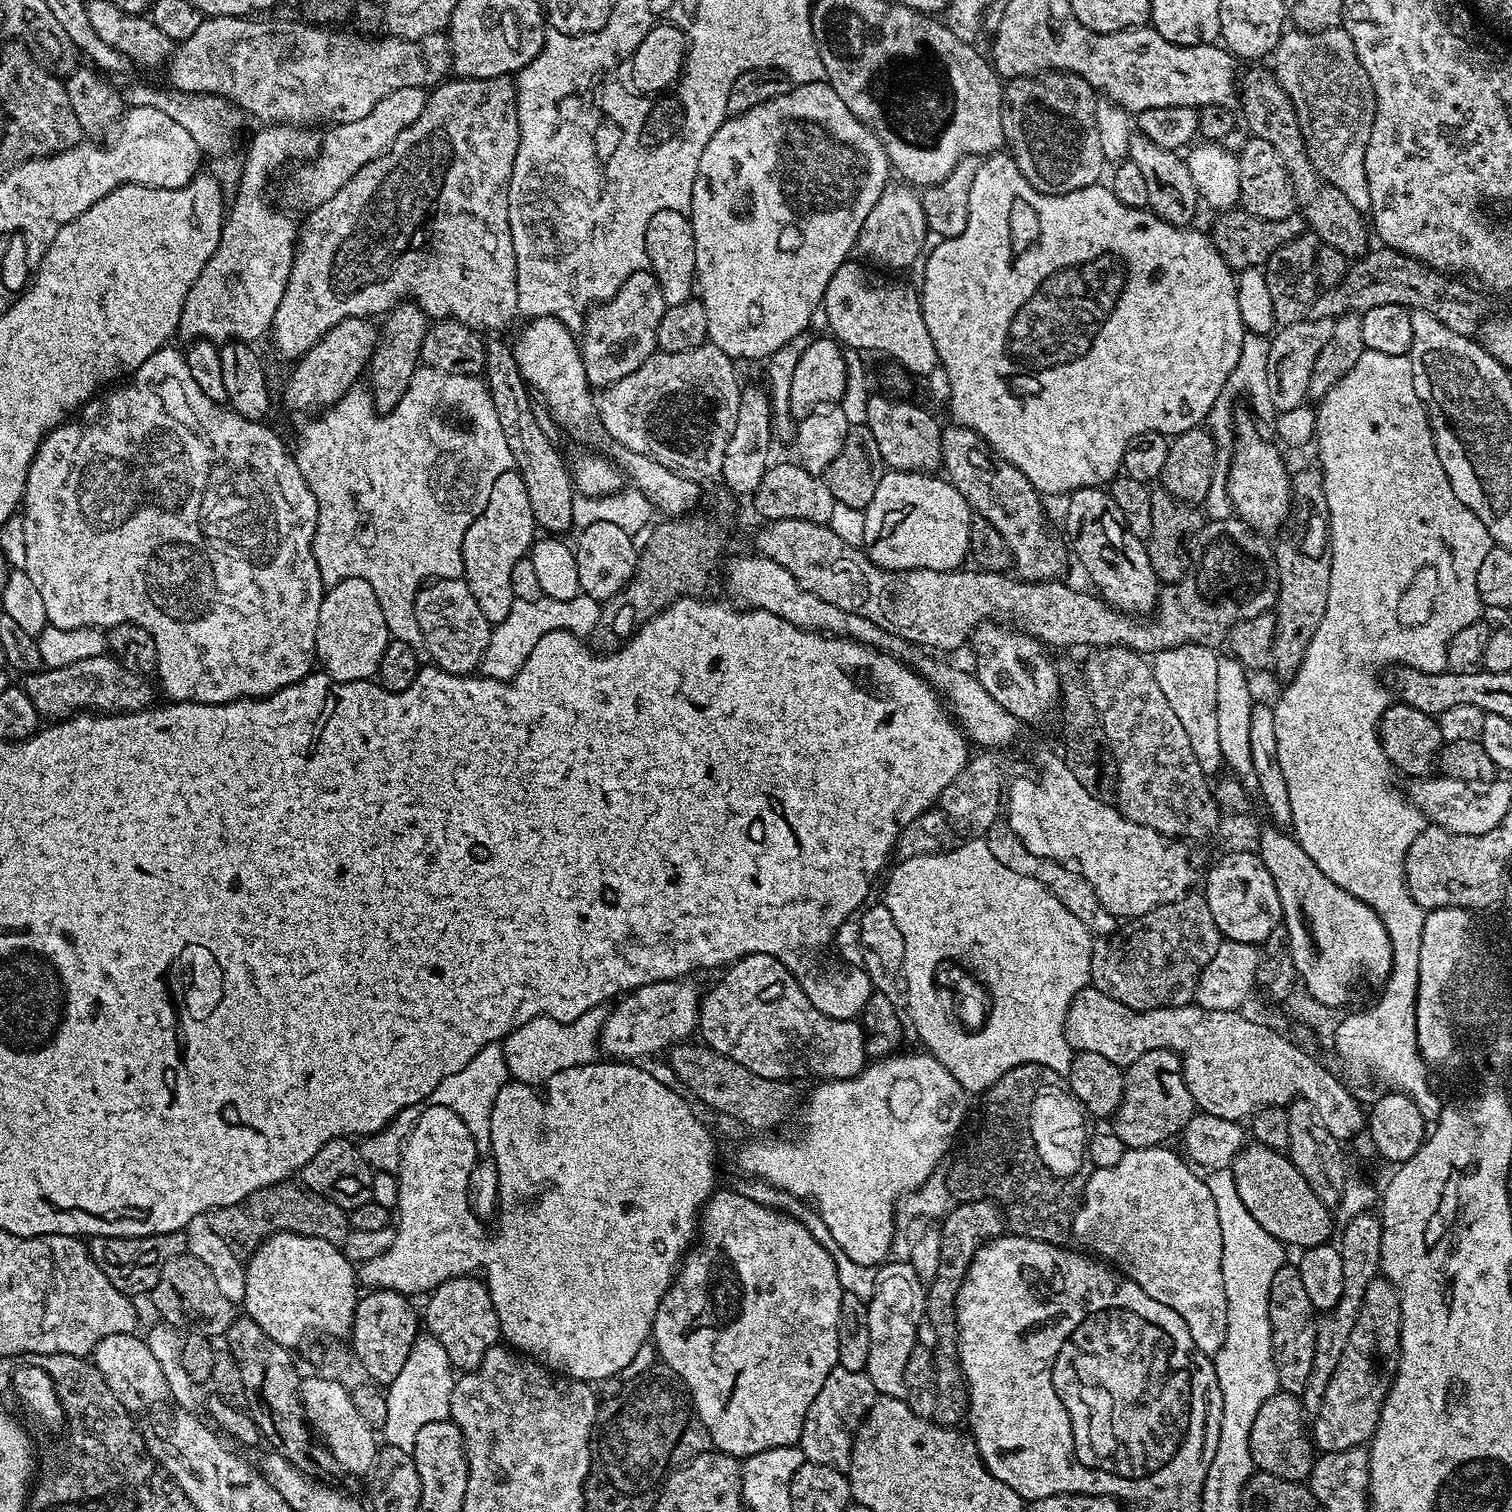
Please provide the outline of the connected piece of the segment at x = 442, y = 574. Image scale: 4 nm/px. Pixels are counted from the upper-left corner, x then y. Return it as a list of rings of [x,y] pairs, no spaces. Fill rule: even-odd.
[[[421,366],[416,369],[414,375],[410,378],[410,386],[406,386],[406,394],[402,394],[402,402],[398,402],[398,406],[394,406],[392,412],[385,412],[383,414],[377,412],[376,404],[372,401],[372,393],[367,387],[357,386],[351,388],[337,404],[332,404],[329,408],[323,409],[315,418],[308,418],[304,425],[300,428],[300,437],[296,440],[296,448],[294,444],[294,455],[296,457],[296,465],[300,468],[300,475],[306,478],[308,489],[312,492],[314,502],[318,506],[318,522],[314,530],[314,542],[312,549],[314,550],[314,558],[318,562],[318,570],[322,582],[326,586],[331,586],[342,582],[346,578],[366,578],[366,582],[370,582],[370,586],[374,586],[374,594],[378,594],[378,606],[382,606],[382,614],[386,618],[386,626],[388,627],[389,637],[396,638],[401,634],[418,633],[418,618],[414,614],[414,606],[416,605],[416,593],[420,591],[425,582],[431,581],[433,578],[437,580],[458,580],[464,575],[464,567],[462,566],[462,538],[466,538],[466,530],[470,530],[470,522],[474,522],[474,518],[478,518],[478,514],[482,514],[482,510],[486,510],[486,502],[490,498],[490,490],[502,474],[509,474],[513,471],[514,465],[512,462],[512,455],[510,454],[510,446],[506,446],[506,434],[502,434],[500,423],[498,422],[498,413],[494,411],[494,402],[488,393],[488,385],[479,375],[467,376],[466,374],[452,374],[442,373],[430,367]],[[448,412],[453,412],[465,428],[448,428]]]

